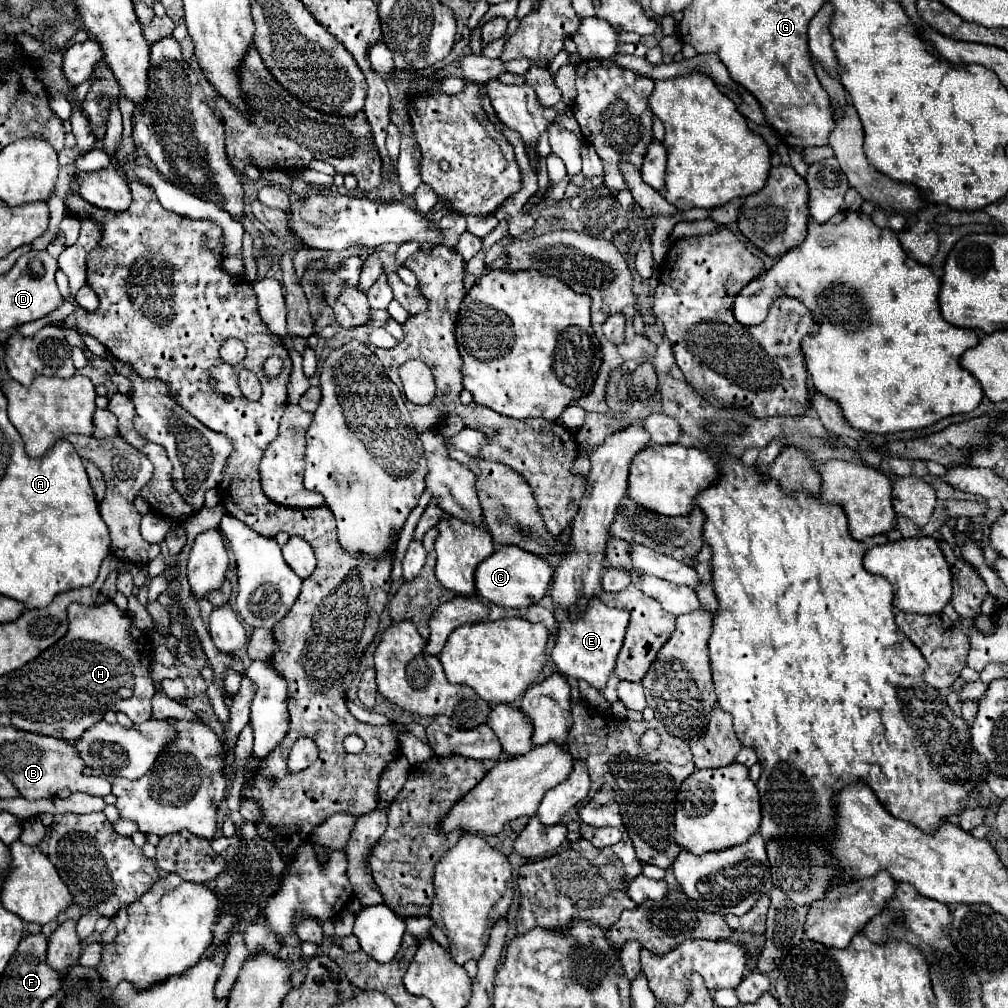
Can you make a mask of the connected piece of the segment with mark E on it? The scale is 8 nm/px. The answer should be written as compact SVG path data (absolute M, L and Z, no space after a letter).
M592 597L584 611L572 613L566 609L554 609L554 617L558 621L558 637L556 645L550 653L554 665L560 673L570 675L574 679L588 681L598 691L606 687L608 677L614 673L616 657L620 653L628 617L630 613L624 609L610 609L604 603L600 603L598 597Z

